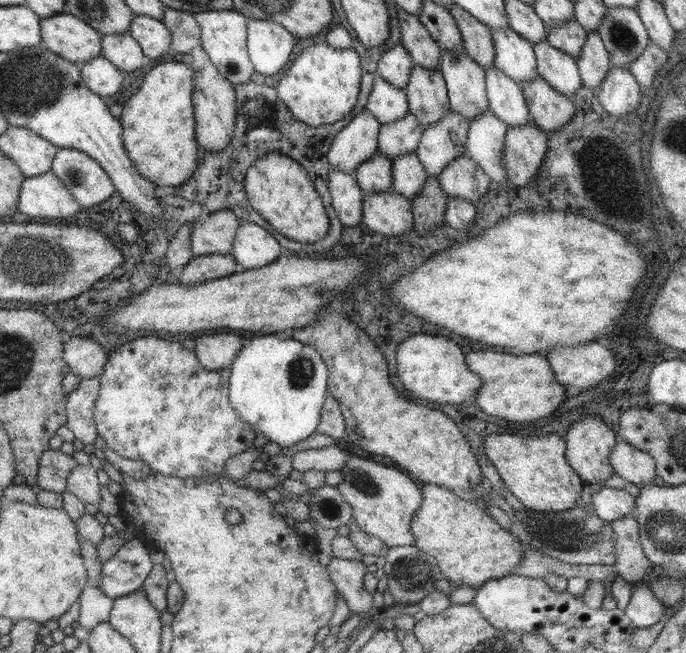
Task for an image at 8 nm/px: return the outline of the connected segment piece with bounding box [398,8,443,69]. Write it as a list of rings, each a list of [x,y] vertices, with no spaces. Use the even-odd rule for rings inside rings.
[[[398,8],[398,18],[402,32],[402,44],[410,53],[413,64],[426,69],[438,69],[443,50],[434,41],[430,31],[422,25],[420,18],[400,8]]]

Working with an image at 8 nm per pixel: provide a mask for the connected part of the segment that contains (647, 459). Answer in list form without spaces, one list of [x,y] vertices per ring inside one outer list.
[[[628,441],[617,442],[610,454],[613,472],[639,488],[654,484],[657,466],[654,458],[634,448]]]

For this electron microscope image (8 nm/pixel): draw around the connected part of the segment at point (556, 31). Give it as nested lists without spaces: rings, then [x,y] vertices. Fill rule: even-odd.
[[[570,19],[564,25],[550,27],[547,41],[550,43],[550,46],[554,46],[555,49],[570,54],[571,57],[578,60],[578,57],[580,57],[580,49],[586,43],[586,37],[588,37],[586,29],[578,24],[576,19]]]

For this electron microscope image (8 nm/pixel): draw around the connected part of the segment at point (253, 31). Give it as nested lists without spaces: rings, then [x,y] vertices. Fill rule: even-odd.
[[[248,19],[247,48],[255,72],[272,76],[282,70],[290,60],[294,48],[294,36],[282,25],[268,20]]]

